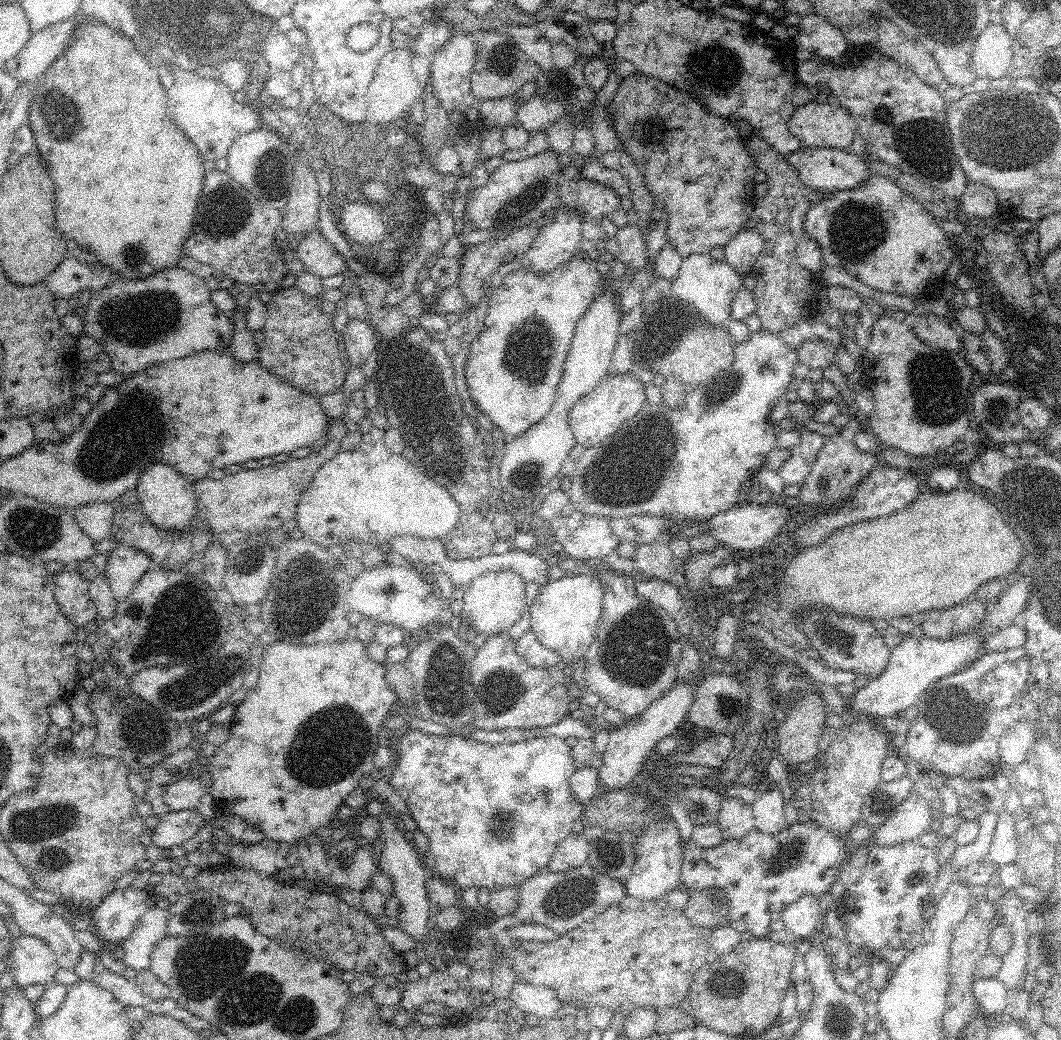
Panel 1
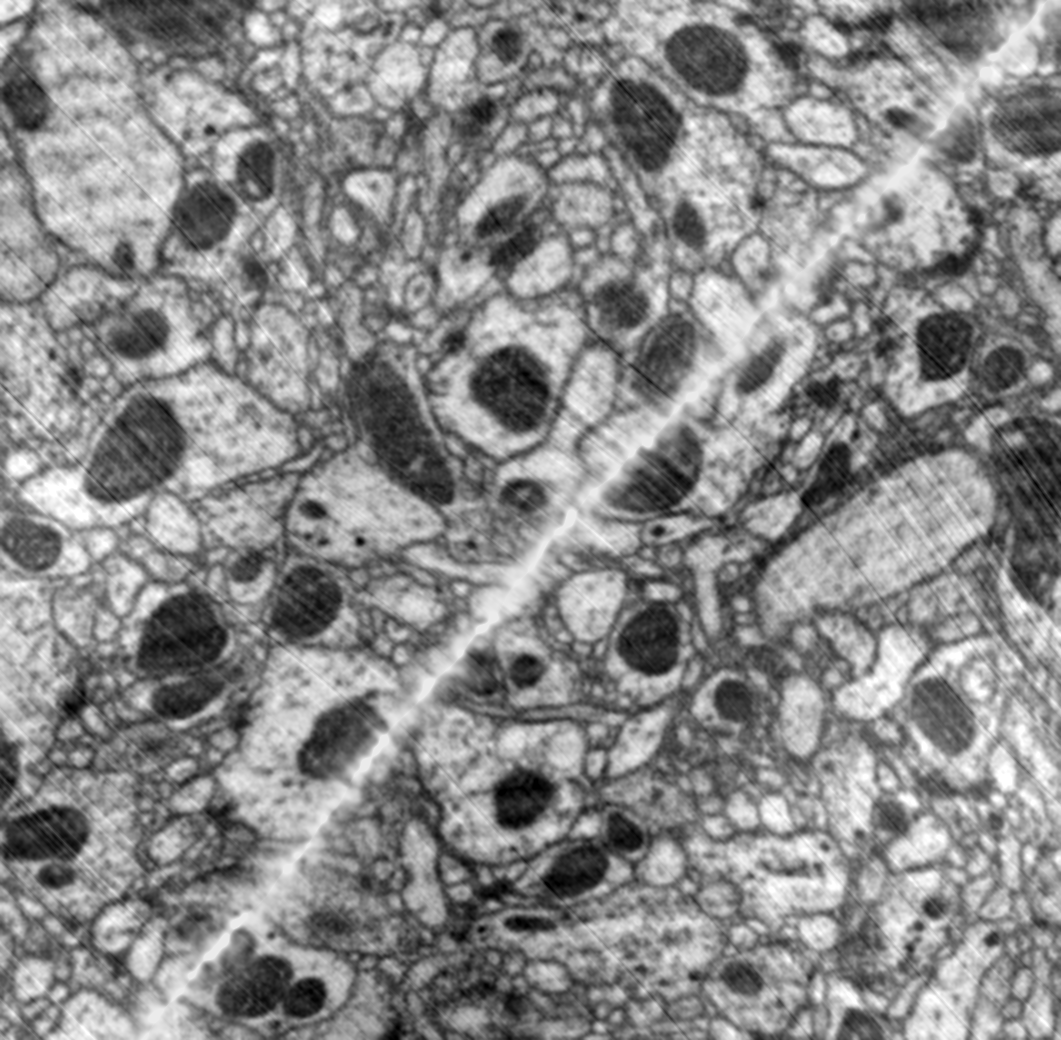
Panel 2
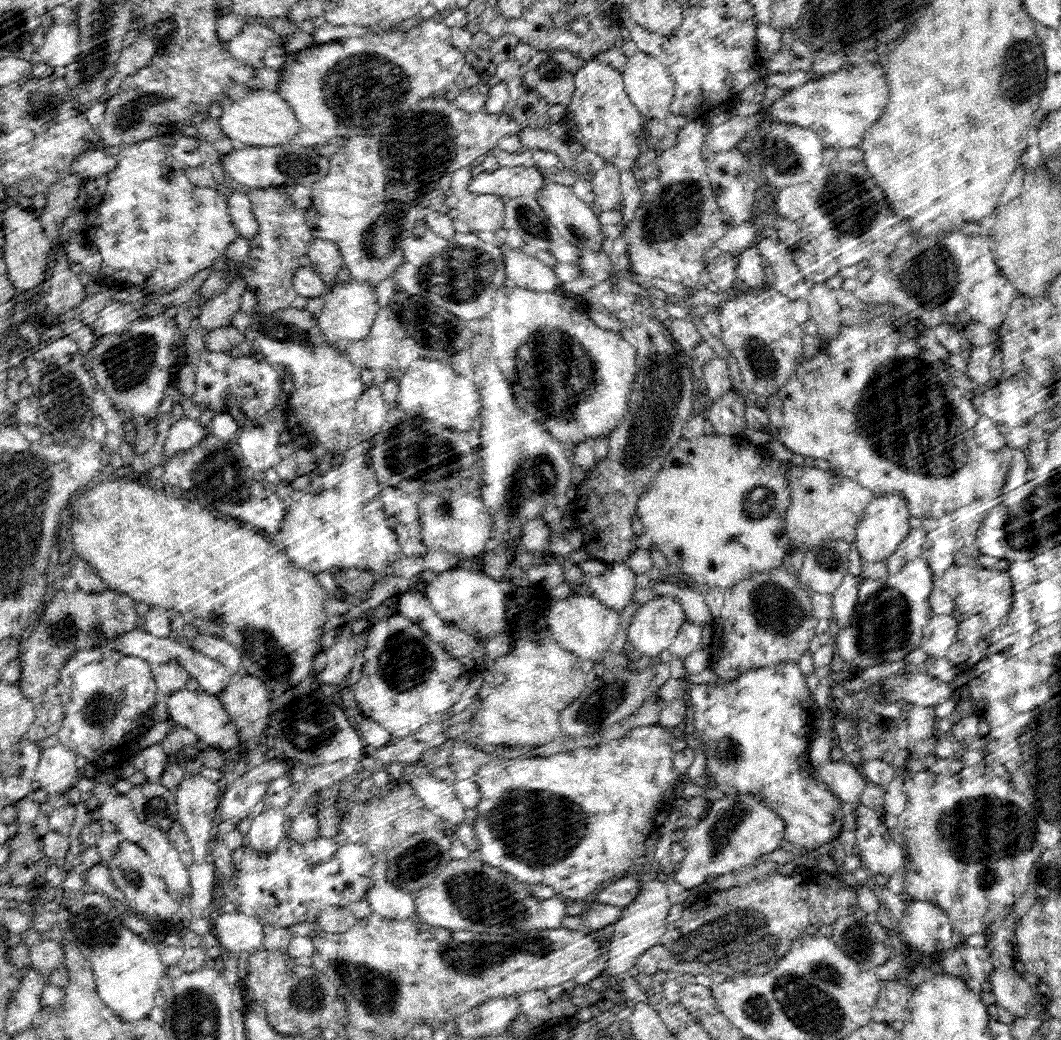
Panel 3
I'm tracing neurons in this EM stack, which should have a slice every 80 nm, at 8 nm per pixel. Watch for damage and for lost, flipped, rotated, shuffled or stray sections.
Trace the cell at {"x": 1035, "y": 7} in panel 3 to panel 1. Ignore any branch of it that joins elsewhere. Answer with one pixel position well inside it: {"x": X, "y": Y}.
{"x": 47, "y": 2}

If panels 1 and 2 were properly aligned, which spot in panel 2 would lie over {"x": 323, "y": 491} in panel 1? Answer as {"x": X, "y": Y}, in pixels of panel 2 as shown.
{"x": 311, "y": 503}

